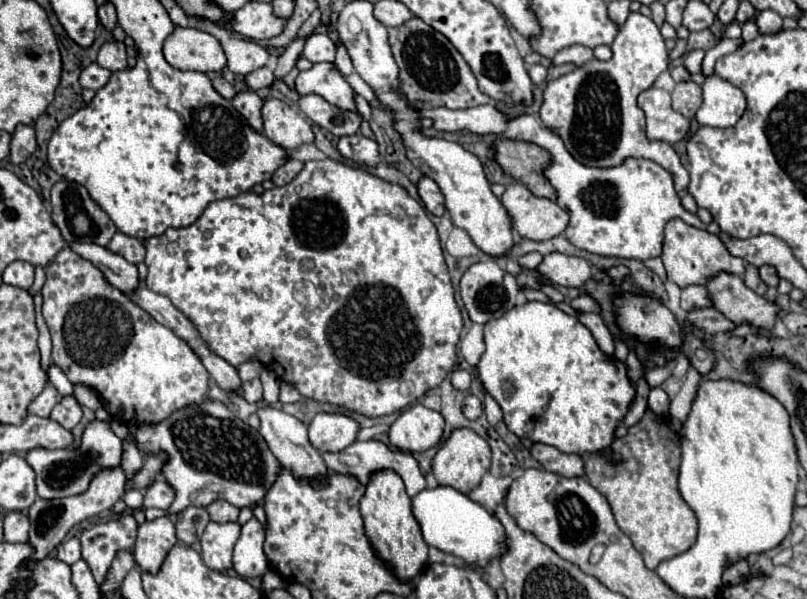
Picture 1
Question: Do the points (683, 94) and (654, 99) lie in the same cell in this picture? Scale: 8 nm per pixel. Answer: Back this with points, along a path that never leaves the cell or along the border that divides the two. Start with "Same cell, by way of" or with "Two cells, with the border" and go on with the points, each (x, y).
Two cells, with the border (671, 93), (673, 110), (676, 110), (679, 114), (682, 114), (683, 116), (685, 116), (685, 118), (688, 118), (692, 121)

